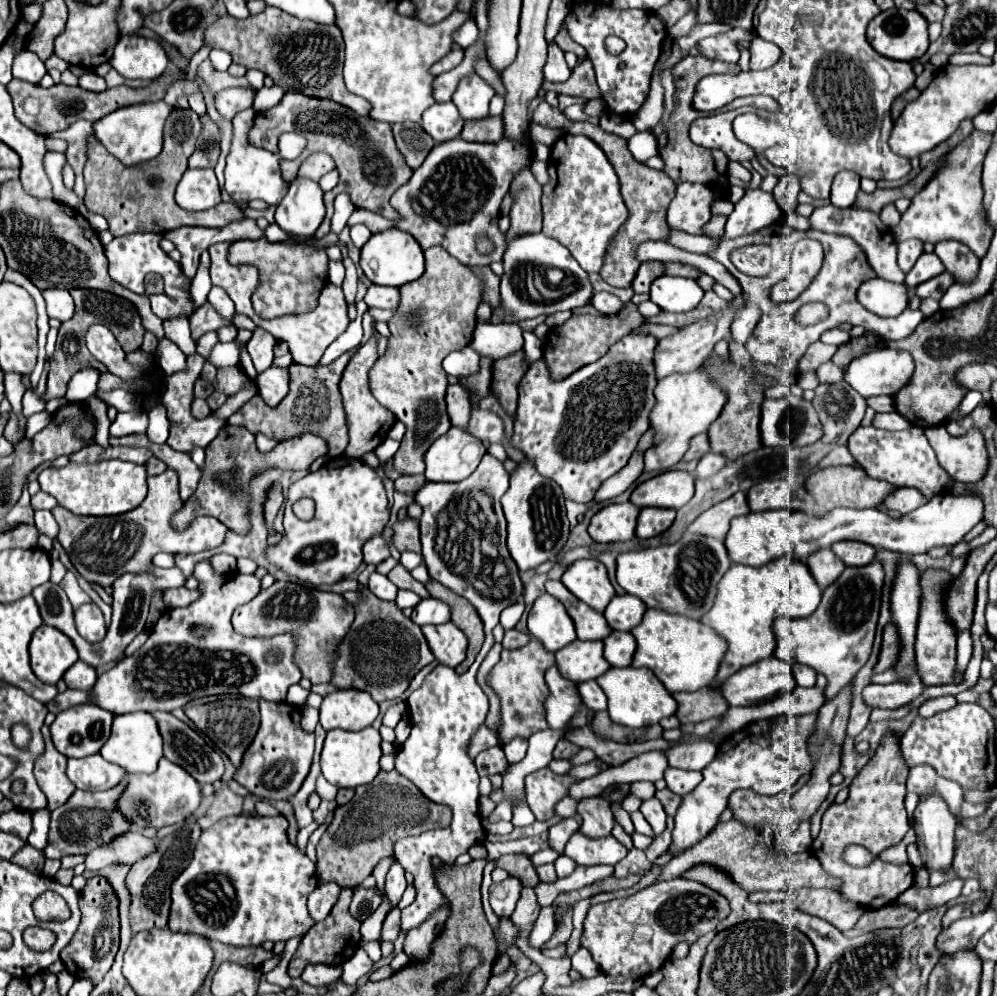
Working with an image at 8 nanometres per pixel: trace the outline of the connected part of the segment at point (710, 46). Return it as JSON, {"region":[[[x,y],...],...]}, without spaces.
{"region":[[[720,33],[714,37],[706,37],[698,41],[700,55],[706,59],[740,59],[738,43],[728,37],[730,33]]]}

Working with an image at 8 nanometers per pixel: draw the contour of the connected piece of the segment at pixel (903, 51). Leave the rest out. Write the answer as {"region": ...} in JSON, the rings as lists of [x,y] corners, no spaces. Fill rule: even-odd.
{"region":[[[888,9],[882,11],[880,15],[876,15],[870,23],[868,23],[868,43],[884,57],[888,59],[896,59],[896,61],[914,61],[920,59],[930,41],[928,41],[928,21],[916,11],[908,11],[908,9]]]}

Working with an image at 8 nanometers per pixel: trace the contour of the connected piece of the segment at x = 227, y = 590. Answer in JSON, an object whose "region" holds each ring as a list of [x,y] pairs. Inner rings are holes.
{"region":[[[208,561],[198,563],[193,575],[196,575],[198,581],[200,581],[202,597],[200,597],[198,601],[194,601],[192,605],[188,605],[188,607],[166,609],[166,611],[162,613],[162,617],[158,619],[158,623],[154,625],[154,629],[150,631],[150,637],[148,637],[148,641],[144,643],[144,647],[138,649],[132,657],[122,659],[122,661],[116,663],[110,671],[106,671],[104,675],[98,677],[94,689],[92,689],[92,703],[94,703],[94,705],[100,705],[102,709],[106,709],[106,711],[110,711],[110,713],[120,715],[120,713],[132,713],[132,711],[156,711],[156,709],[160,709],[160,711],[174,711],[174,709],[178,709],[178,707],[184,707],[184,705],[186,705],[188,701],[192,701],[192,699],[206,697],[206,695],[222,695],[222,693],[240,693],[240,695],[250,697],[250,699],[266,699],[266,701],[278,701],[278,703],[280,703],[280,701],[286,701],[286,691],[288,691],[288,687],[294,685],[294,683],[298,683],[300,677],[302,677],[302,675],[300,675],[300,669],[296,669],[296,665],[294,665],[294,661],[292,661],[292,655],[294,655],[294,637],[292,637],[292,634],[286,633],[278,635],[278,637],[272,637],[272,639],[248,639],[248,637],[238,635],[238,633],[232,629],[232,623],[230,623],[230,617],[232,617],[234,609],[236,609],[240,603],[250,601],[250,597],[256,597],[256,595],[258,595],[258,591],[260,591],[260,579],[254,577],[254,575],[242,575],[242,573],[230,573],[228,577],[226,577],[226,575],[216,575],[216,573],[212,571],[212,567],[210,567]],[[196,627],[204,627],[204,631],[198,633]],[[268,653],[278,653],[280,659],[274,661],[274,663],[270,663],[270,661],[266,659]]]}

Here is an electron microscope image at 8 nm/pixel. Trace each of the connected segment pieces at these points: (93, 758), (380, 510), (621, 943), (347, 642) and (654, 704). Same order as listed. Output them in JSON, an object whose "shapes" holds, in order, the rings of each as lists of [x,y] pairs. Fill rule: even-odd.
{"shapes":[[[[90,755],[84,759],[68,759],[66,775],[76,785],[76,789],[106,791],[116,787],[124,779],[126,771],[104,761],[100,755]]],[[[336,457],[324,463],[318,471],[308,473],[290,485],[284,509],[284,533],[276,545],[266,547],[266,559],[300,583],[314,587],[334,585],[354,573],[362,563],[362,545],[382,533],[390,519],[388,499],[382,479],[374,469],[360,459]],[[310,497],[316,503],[316,515],[310,521],[300,521],[292,513],[292,503]]],[[[678,877],[678,879],[662,881],[658,885],[650,885],[626,899],[614,899],[608,903],[592,905],[584,919],[584,933],[582,933],[580,945],[592,953],[602,973],[644,979],[650,971],[656,971],[658,967],[664,965],[664,961],[670,957],[672,947],[676,943],[696,941],[696,937],[702,937],[704,933],[716,929],[718,921],[722,921],[728,913],[730,913],[730,907],[722,895],[718,895],[716,891],[708,889],[702,883]]],[[[368,589],[360,591],[364,595],[364,601],[354,605],[356,619],[338,647],[332,685],[336,685],[338,689],[368,691],[378,703],[386,699],[398,699],[408,689],[410,679],[424,665],[434,661],[434,655],[428,649],[420,627],[412,619],[404,617],[396,603],[386,603]]],[[[612,667],[608,669],[608,673],[604,673],[604,677],[598,677],[596,681],[608,697],[608,715],[614,723],[626,727],[650,727],[660,719],[676,713],[676,699],[668,693],[668,689],[664,689],[664,685],[660,685],[660,681],[650,669]]]]}

